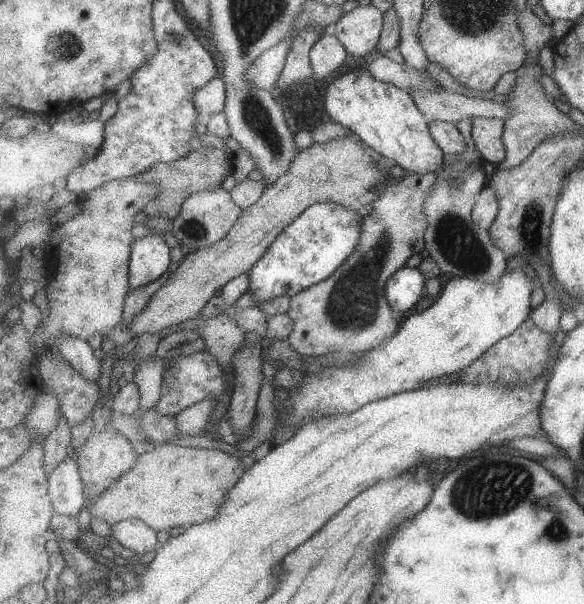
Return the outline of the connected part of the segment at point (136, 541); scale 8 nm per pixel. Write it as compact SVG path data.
M129 518L112 526L112 536L123 546L139 555L159 550L157 530L140 519Z

